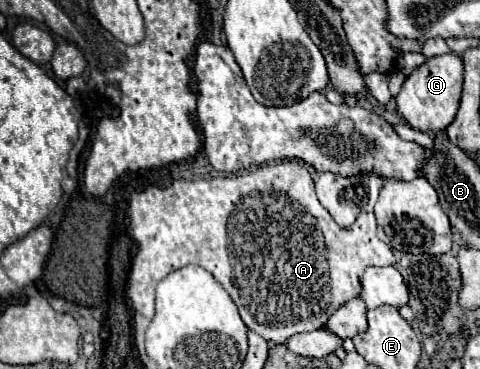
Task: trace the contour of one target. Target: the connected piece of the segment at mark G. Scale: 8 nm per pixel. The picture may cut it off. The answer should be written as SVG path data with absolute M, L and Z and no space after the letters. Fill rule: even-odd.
M452 51L426 59L402 83L402 91L396 95L398 113L406 119L406 123L412 129L428 131L428 133L444 131L454 121L454 115L458 111L458 105L460 105L462 75L464 75L462 57L452 53Z

